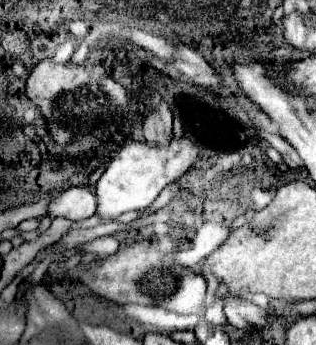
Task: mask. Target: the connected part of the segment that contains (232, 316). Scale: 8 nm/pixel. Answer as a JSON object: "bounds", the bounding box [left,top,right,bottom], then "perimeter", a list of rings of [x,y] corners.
{"bounds":[223,297,275,329],"perimeter":[[[225,297],[223,299],[223,311],[225,311],[229,323],[237,329],[265,327],[275,317],[269,311],[253,305],[251,301],[243,301],[237,297]]]}

